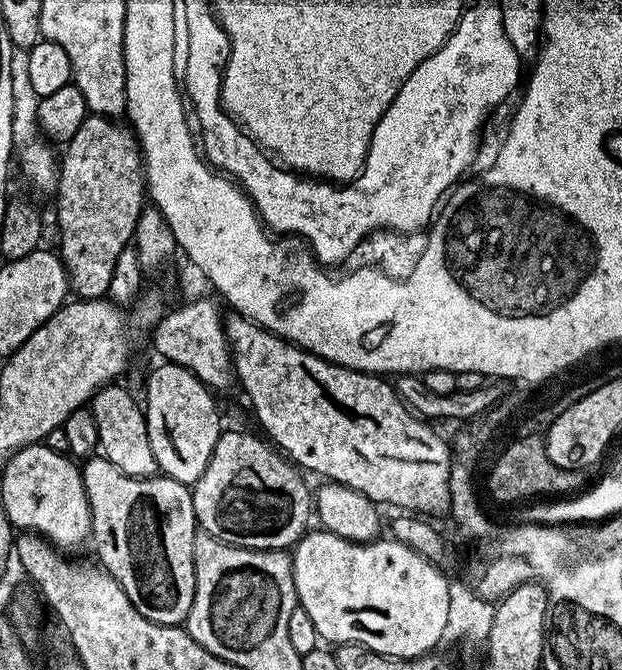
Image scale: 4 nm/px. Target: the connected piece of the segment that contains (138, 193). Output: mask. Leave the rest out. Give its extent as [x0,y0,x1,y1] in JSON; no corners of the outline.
[55,114,146,300]

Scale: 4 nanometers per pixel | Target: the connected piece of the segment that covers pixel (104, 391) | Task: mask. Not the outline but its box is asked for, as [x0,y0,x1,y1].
[90,382,157,476]

